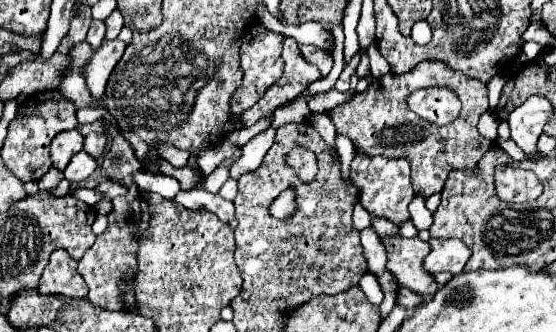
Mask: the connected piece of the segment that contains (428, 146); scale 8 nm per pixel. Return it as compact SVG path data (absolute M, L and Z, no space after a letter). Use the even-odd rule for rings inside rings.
M424 60L416 68L412 68L412 72L406 72L406 74L386 74L382 78L376 78L368 86L368 90L356 94L346 104L340 104L340 106L332 108L328 112L328 118L334 122L336 134L342 134L342 136L350 138L352 144L354 144L354 148L360 154L366 154L366 156L386 156L386 158L404 158L404 160L408 160L410 168L412 168L412 188L414 188L414 192L418 196L422 196L422 198L428 198L428 196L432 196L432 194L436 194L436 192L440 192L444 188L444 180L446 180L446 176L448 176L450 170L464 168L464 166L474 166L484 156L484 152L492 146L492 142L486 140L484 136L480 136L478 130L476 130L478 118L486 110L488 110L488 92L486 92L486 84L484 82L472 80L470 76L464 76L462 72L452 72L452 68L448 68L448 64L440 64L440 60L434 60L434 62ZM436 84L454 88L456 94L458 94L458 98L460 98L460 102L462 102L460 116L450 126L422 124L422 118L418 118L408 108L408 104L406 104L408 96L414 90L434 88Z

